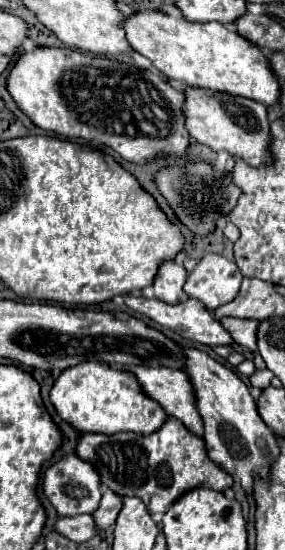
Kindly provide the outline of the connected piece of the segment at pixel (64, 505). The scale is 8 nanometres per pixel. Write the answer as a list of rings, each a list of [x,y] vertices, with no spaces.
[[[65,456],[53,466],[49,466],[43,474],[43,492],[51,500],[51,504],[57,508],[59,516],[77,516],[77,514],[93,514],[101,502],[101,478],[89,466],[89,462],[77,458],[77,456]]]

